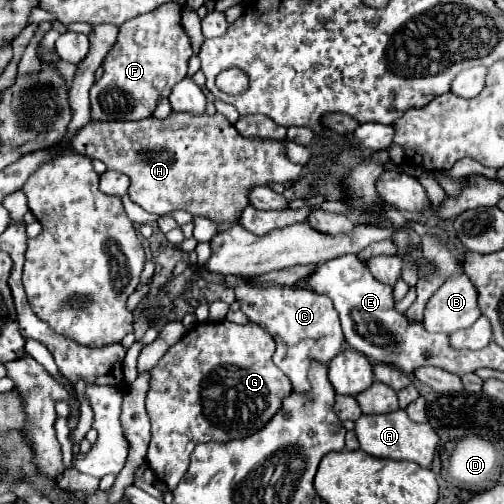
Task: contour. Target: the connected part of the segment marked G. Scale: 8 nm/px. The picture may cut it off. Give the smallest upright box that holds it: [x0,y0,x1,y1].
[147,321,291,491]

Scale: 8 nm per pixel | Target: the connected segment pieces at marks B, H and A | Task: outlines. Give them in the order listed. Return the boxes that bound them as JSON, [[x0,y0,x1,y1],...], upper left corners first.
[[423,273,481,333],[71,113,307,225],[355,409,439,467]]

